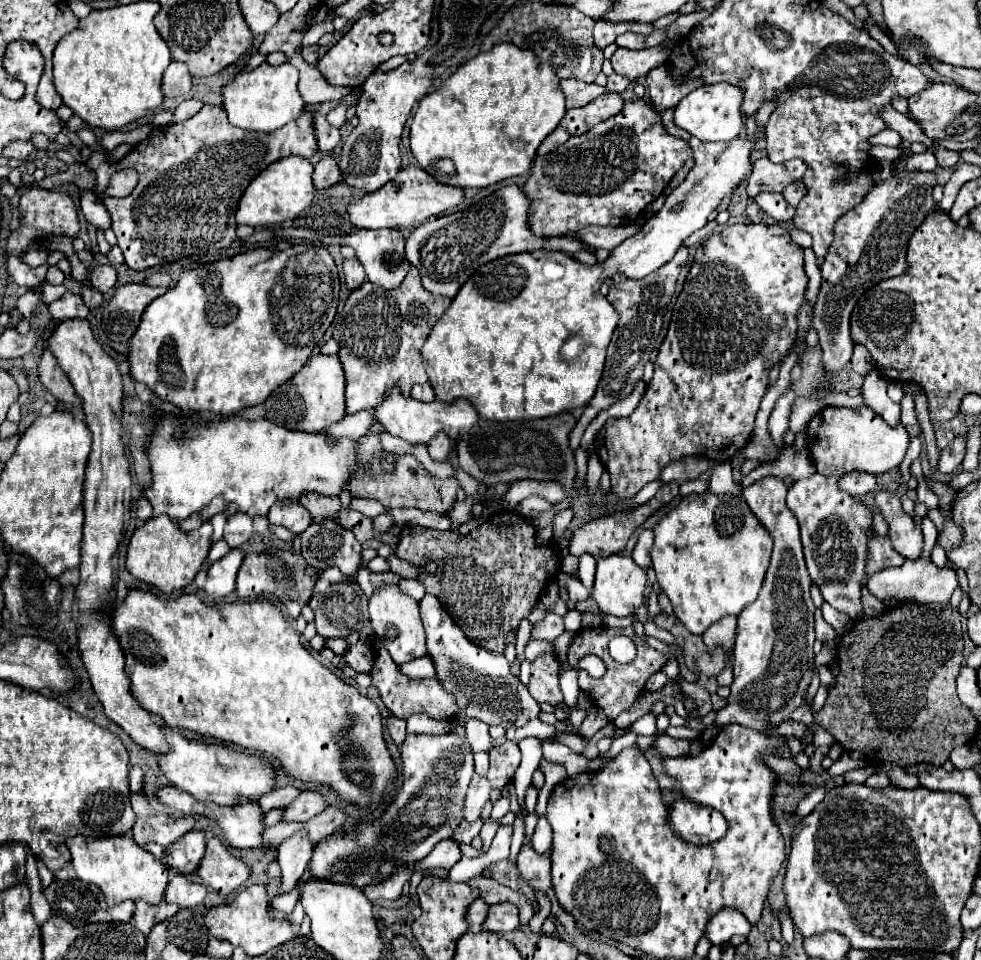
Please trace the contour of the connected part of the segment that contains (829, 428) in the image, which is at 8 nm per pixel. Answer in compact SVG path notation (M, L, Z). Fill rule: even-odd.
M827 406L813 416L807 428L807 446L817 462L817 472L845 476L853 470L863 470L869 474L881 474L891 468L897 468L909 448L909 432L903 424L891 428L885 420L869 410L861 408L839 408ZM875 424L875 428L871 428Z

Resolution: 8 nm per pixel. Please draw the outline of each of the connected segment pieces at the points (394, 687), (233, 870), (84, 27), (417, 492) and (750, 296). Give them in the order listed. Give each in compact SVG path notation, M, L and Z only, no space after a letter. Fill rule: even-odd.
M383 646L377 648L377 658L375 658L375 666L371 672L371 680L373 686L381 692L381 700L383 704L397 716L407 720L411 714L427 714L433 720L451 720L455 716L455 710L459 710L459 706L455 706L455 698L451 698L451 694L447 694L447 690L443 690L443 684L435 678L423 678L423 680L409 680L409 676L405 676L399 666L393 662L393 658L387 654L387 650L383 650Z
M211 836L197 874L205 886L211 886L219 896L227 898L245 886L251 870L219 838Z
M135 2L109 10L93 10L87 18L79 20L77 30L65 34L53 52L53 76L55 88L83 122L99 128L123 128L139 118L151 114L161 102L161 76L169 66L169 48L153 26L153 18L159 10L157 2Z
M403 454L395 460L395 470L391 474L363 474L363 478L355 478L355 482L349 484L349 490L351 490L351 496L379 500L387 510L421 508L421 510L445 514L457 500L459 480L453 476L447 480L441 480L433 476L429 470L425 470L425 466L413 454Z
M779 224L725 226L697 248L693 266L673 308L669 334L659 348L655 374L647 384L639 406L627 418L607 420L607 430L603 426L599 432L599 446L595 448L611 476L611 492L621 498L633 498L647 482L657 480L667 464L679 458L699 456L721 464L729 462L749 444L755 414L767 392L769 370L787 356L795 342L797 316L805 304L807 282L803 248L793 244L787 228ZM773 312L787 316L787 326L779 334L769 328L769 316Z

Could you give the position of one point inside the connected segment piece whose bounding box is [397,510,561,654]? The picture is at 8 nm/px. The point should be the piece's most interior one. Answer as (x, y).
(488, 580)

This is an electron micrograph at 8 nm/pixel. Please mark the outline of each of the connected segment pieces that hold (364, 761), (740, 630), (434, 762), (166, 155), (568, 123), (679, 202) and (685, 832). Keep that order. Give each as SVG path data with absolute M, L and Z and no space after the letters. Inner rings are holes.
M271 548L271 550L251 552L251 554L245 556L245 560L239 568L235 592L237 592L239 598L253 598L253 600L235 600L235 602L225 602L225 604L219 604L219 606L217 604L209 606L197 594L181 594L177 598L163 600L163 598L155 596L153 592L143 592L143 590L131 588L131 590L127 590L127 594L121 602L111 604L111 608L107 610L107 620L109 620L109 624L113 628L113 634L117 636L119 644L125 652L125 672L131 680L133 696L141 702L143 708L147 708L149 712L161 716L167 726L171 726L171 728L189 728L193 732L219 738L229 746L237 746L237 748L245 748L245 750L257 750L261 754L267 754L279 770L295 776L297 780L331 786L337 794L341 794L345 800L349 800L353 804L359 804L359 806L379 804L381 796L393 786L397 770L395 770L395 764L393 764L391 754L389 754L389 750L385 746L385 740L383 740L383 724L381 724L381 714L379 714L377 706L373 704L373 700L363 696L355 686L343 682L333 670L329 670L319 660L315 660L311 656L311 652L303 646L301 636L291 628L291 624L287 622L287 618L283 616L279 606L275 602L271 602L269 598L259 598L259 596L277 596L285 604L293 602L293 608L287 608L287 614L291 618L297 618L301 614L303 606L311 600L311 590L315 588L315 578L317 576L319 576L317 570L307 566L307 562L303 562L303 556L291 554L289 550Z
M761 478L743 488L743 498L773 538L773 556L759 598L739 614L733 648L733 684L729 704L717 712L715 726L741 724L763 732L789 720L789 714L807 698L815 670L815 604L811 600L811 578L805 568L799 540L799 522L785 504L787 486L779 478Z
M407 734L401 746L401 782L397 794L391 798L387 810L373 820L363 820L357 824L345 824L339 832L329 834L319 840L313 848L313 856L307 864L309 880L327 880L335 884L351 884L355 888L365 888L369 884L379 884L389 878L395 870L413 866L423 860L437 842L449 838L453 830L463 822L463 798L473 774L473 752L467 742L455 734L441 736L419 736Z
M203 106L201 112L197 112L189 120L169 124L169 126L155 126L151 134L143 142L139 142L119 162L111 164L107 162L103 150L93 150L85 164L87 164L87 170L95 176L93 194L107 200L107 208L113 216L113 230L117 234L117 244L123 250L125 264L131 270L147 270L157 264L169 264L181 258L227 248L235 240L237 200L241 198L249 182L279 158L285 158L291 154L309 158L315 152L317 152L317 142L311 126L309 108L305 108L305 112L295 122L289 122L287 126L283 126L283 130L275 130L271 134L255 134L255 132L247 132L231 126L227 122L227 112L223 110L223 106ZM123 168L135 168L139 172L139 184L127 198L105 196L105 188L109 184L111 174Z
M615 92L601 94L597 100L589 102L583 108L567 110L565 118L561 120L561 126L571 136L579 136L579 134L585 134L587 130L591 130L595 124L619 114L621 108L623 108L623 98L619 94L615 94Z
M691 138L689 146L695 152L695 168L689 172L685 182L667 196L665 206L643 224L643 230L611 252L609 270L621 270L621 274L641 278L641 274L651 274L669 262L683 246L685 238L709 222L711 210L717 208L719 202L749 176L753 144L755 140L749 138L735 138L731 142L699 142L697 138Z
M689 800L671 804L671 828L691 844L711 844L727 834L727 820L715 808L701 806Z

